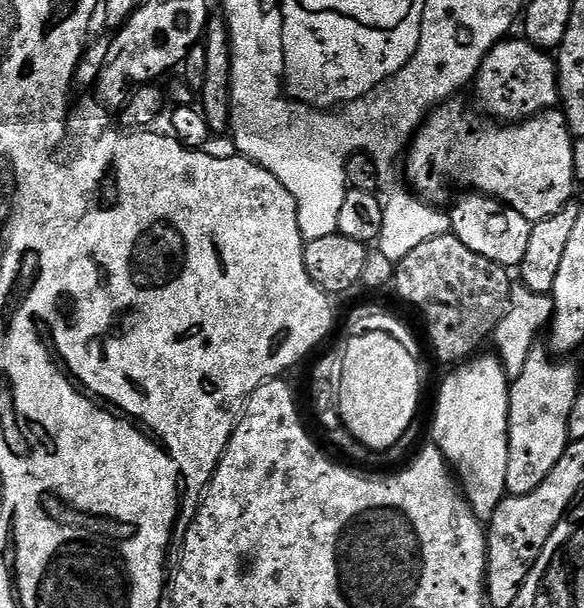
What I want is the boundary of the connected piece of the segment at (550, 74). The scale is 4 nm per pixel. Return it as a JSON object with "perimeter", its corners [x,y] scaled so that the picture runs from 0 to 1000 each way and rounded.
{"perimeter":[[[870,61],[849,72],[829,92],[820,120],[810,130],[813,155],[829,174],[825,179],[842,196],[860,197],[868,204],[894,201],[899,194],[911,194],[914,188],[926,188],[959,173],[957,112],[952,97],[911,69],[882,61]]]}

